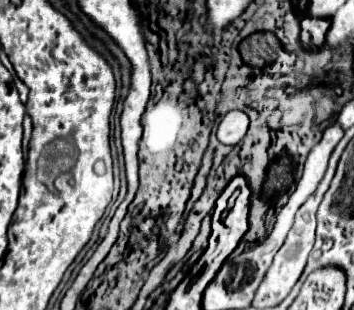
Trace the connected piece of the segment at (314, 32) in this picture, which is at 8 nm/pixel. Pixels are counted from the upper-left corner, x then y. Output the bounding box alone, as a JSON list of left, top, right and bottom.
[300,18,330,48]

